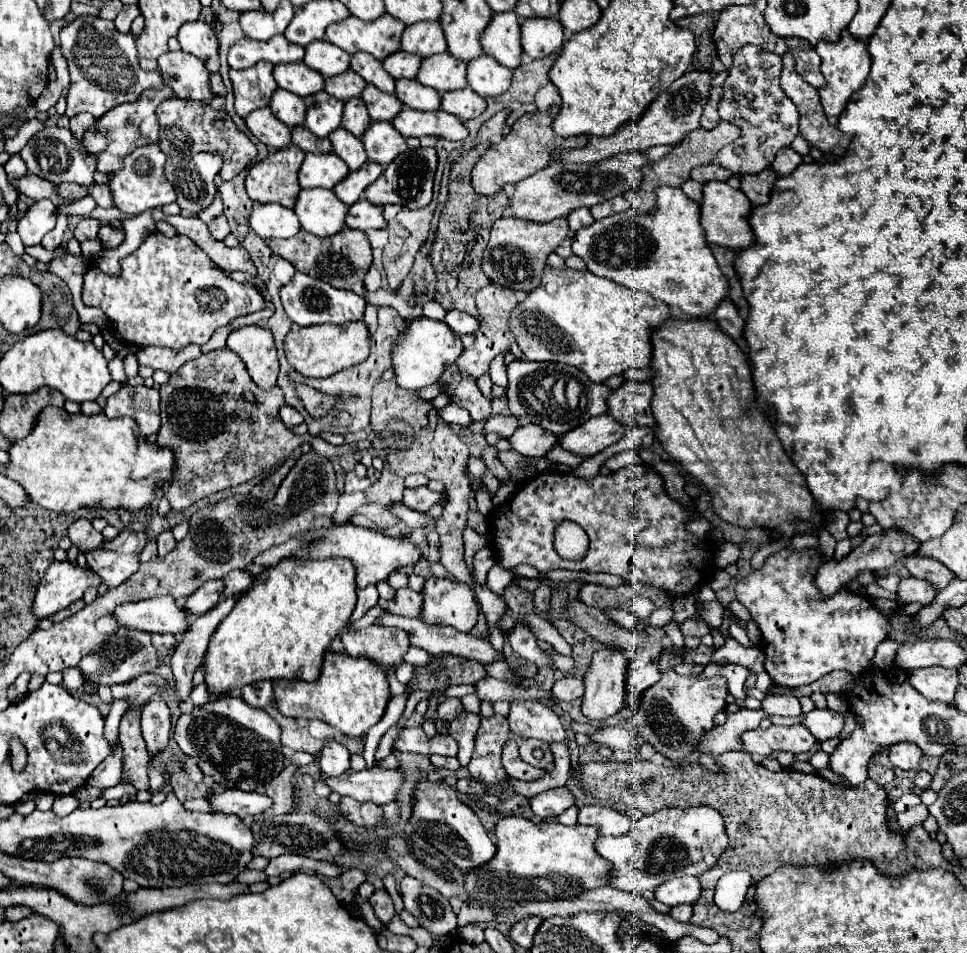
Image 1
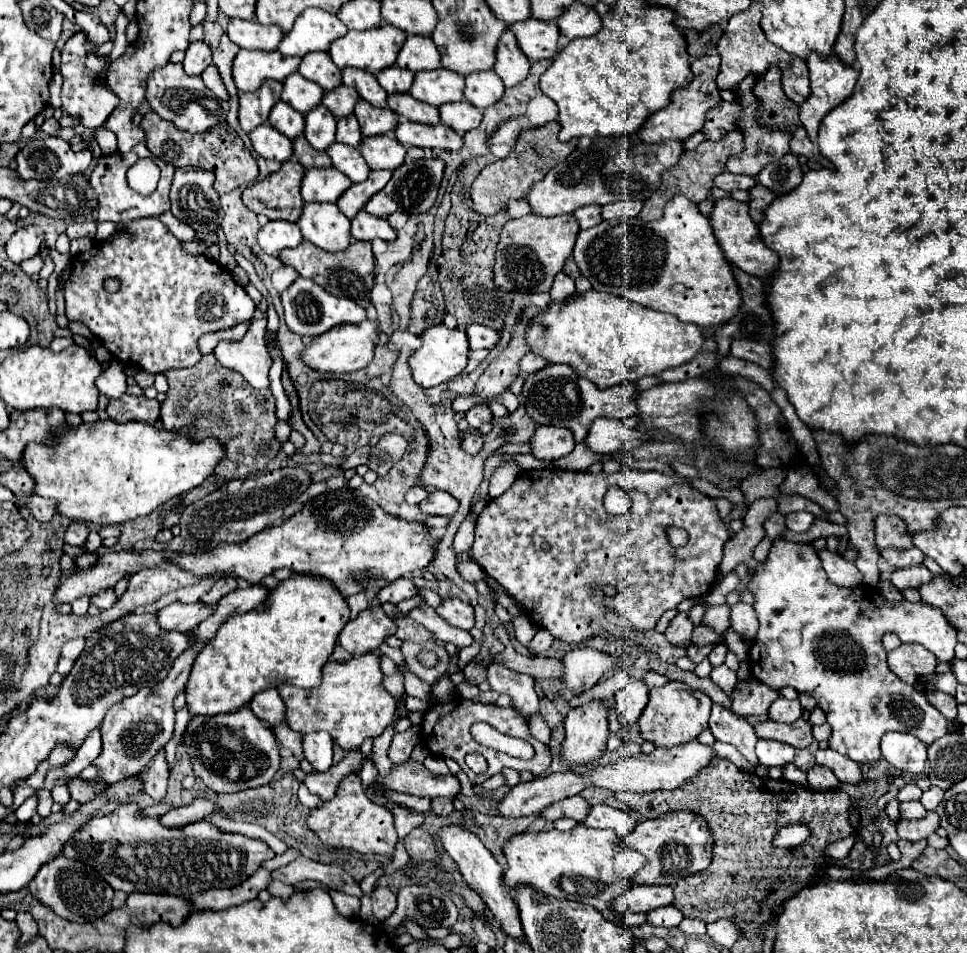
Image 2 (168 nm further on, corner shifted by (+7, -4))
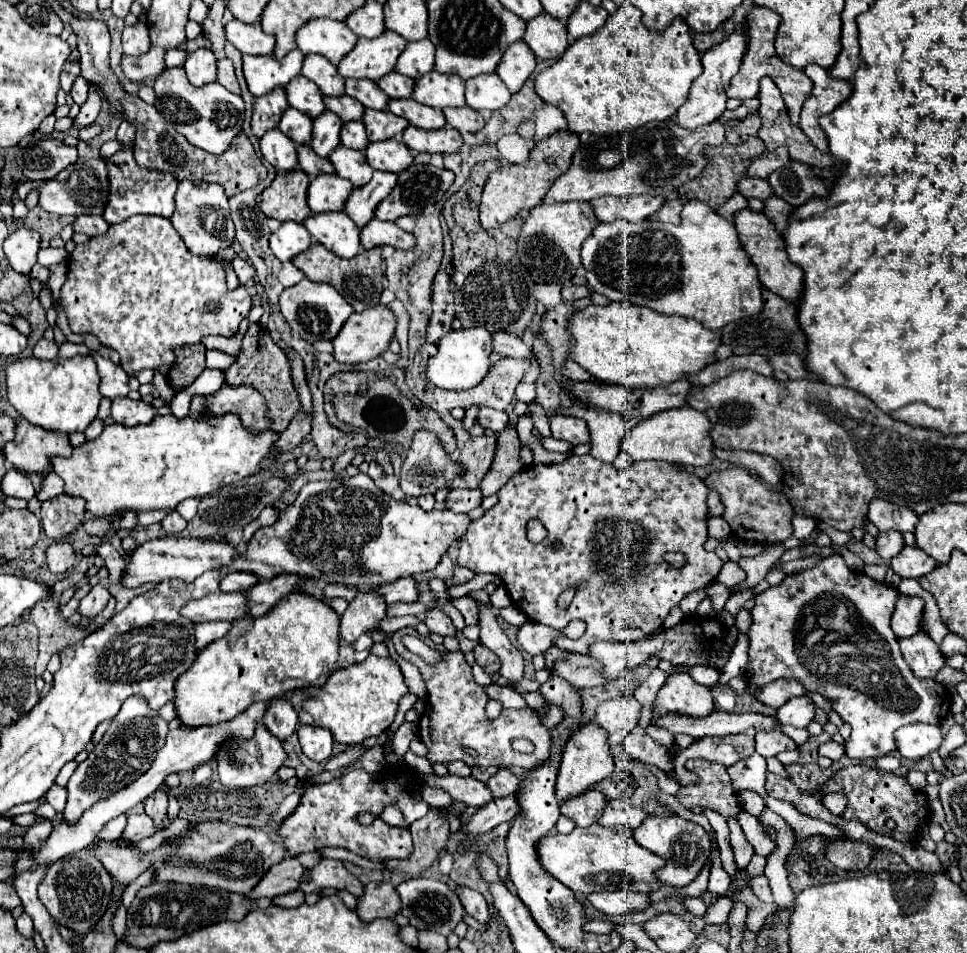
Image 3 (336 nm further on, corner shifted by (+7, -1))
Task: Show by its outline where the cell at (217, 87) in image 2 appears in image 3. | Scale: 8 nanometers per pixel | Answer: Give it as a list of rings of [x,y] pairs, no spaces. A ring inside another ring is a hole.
[[[227,58],[217,62],[217,82],[223,84],[229,92],[239,94],[239,84],[237,84],[234,67]]]

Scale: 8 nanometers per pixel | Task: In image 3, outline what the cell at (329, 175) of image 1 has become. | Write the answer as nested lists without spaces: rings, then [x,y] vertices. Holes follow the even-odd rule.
[[[319,174],[309,182],[307,204],[313,212],[343,210],[347,196],[351,194],[353,184],[337,174]]]

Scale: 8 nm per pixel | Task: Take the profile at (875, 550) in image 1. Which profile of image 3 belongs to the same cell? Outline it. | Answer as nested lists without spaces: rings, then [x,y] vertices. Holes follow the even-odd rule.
[[[873,500],[869,504],[869,520],[881,530],[899,530],[899,532],[913,532],[919,516],[909,510],[909,508],[901,508],[895,504],[889,504],[885,500]]]

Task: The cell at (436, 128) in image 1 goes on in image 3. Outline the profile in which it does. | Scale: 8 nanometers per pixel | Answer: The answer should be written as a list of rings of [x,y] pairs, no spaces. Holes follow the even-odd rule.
[[[407,126],[403,130],[403,142],[415,152],[457,152],[463,144],[463,138],[457,130],[445,126],[441,130],[423,130],[417,126]]]

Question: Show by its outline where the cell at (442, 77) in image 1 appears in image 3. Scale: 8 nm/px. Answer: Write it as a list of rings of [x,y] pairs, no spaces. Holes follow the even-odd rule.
[[[431,70],[429,74],[415,80],[413,100],[433,106],[463,106],[465,104],[465,82],[459,80],[457,74],[441,74]]]

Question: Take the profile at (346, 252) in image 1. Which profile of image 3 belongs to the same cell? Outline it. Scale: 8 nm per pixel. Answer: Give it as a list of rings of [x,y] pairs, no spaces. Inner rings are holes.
[[[313,244],[309,250],[297,254],[293,258],[293,264],[313,282],[327,282],[331,284],[341,296],[345,296],[345,300],[349,300],[349,304],[353,304],[355,312],[363,312],[369,310],[373,306],[379,304],[379,296],[381,296],[381,278],[383,278],[383,258],[381,258],[381,250],[379,248],[371,248],[371,250],[363,250],[357,256],[345,260],[335,256],[333,252],[329,252],[325,246],[321,244]]]

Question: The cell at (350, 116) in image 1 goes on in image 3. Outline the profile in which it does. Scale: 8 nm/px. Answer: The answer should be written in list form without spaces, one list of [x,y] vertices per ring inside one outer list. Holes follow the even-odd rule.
[[[351,120],[351,122],[345,122],[343,128],[341,128],[341,144],[343,146],[349,146],[353,150],[365,150],[369,140],[367,140],[367,134],[365,134],[365,126],[361,120]]]

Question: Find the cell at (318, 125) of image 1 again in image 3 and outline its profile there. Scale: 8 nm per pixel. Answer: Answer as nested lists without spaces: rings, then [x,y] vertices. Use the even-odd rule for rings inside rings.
[[[325,110],[321,116],[313,120],[313,134],[311,134],[311,148],[327,158],[339,146],[339,132],[343,122],[333,116],[333,112]]]

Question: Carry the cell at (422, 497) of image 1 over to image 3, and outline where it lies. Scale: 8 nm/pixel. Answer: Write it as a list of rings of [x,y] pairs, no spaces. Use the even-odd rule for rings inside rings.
[[[453,488],[453,490],[449,490],[449,496],[445,498],[445,508],[451,512],[457,512],[457,514],[459,512],[467,514],[469,510],[481,506],[481,500],[483,500],[483,496],[479,490],[467,490],[467,488],[457,490],[457,488]]]

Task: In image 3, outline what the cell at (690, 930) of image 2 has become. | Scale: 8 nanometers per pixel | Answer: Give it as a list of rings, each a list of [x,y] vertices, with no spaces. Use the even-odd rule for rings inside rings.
[[[724,896],[722,898],[719,898],[718,901],[719,902],[715,903],[712,906],[712,910],[707,910],[704,915],[705,922],[708,924],[728,923],[728,917],[733,904],[731,904],[731,901]]]

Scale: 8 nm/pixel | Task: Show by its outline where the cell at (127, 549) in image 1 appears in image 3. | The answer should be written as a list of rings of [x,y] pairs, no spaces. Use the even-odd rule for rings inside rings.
[[[97,584],[91,588],[91,592],[81,600],[81,606],[79,606],[79,612],[87,618],[87,616],[97,616],[105,606],[107,606],[107,600],[111,598],[109,590],[103,586],[103,584]]]

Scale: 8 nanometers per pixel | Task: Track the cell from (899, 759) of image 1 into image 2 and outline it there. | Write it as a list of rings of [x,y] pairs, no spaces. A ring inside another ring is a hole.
[[[885,733],[881,739],[883,759],[901,771],[921,773],[927,761],[927,745],[909,733]]]

